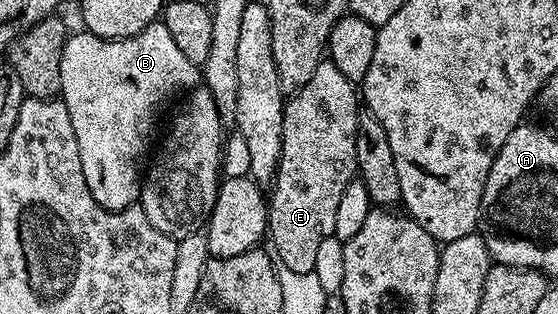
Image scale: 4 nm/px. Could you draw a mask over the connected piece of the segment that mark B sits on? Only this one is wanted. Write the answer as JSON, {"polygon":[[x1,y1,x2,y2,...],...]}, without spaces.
{"polygon":[[159,19,145,27,145,31,116,41,101,39,86,31,78,32,68,36,61,51,61,100,69,111,73,135,77,135,81,167,93,199,106,209,129,209,140,200,141,166,152,148,151,134,157,129,157,123,149,123,149,119,152,119,153,113,161,113,160,109,151,109,153,95,163,85,177,85,179,73,189,71,189,59,185,59,173,35,169,35,169,27,165,27]]}

